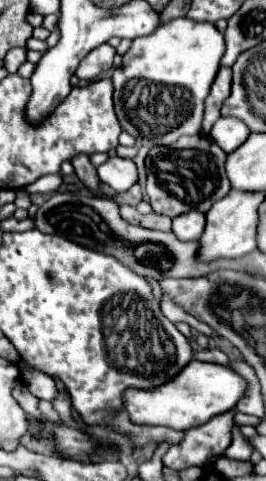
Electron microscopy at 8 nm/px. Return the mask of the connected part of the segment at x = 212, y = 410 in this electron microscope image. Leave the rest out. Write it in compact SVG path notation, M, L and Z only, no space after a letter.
M193 359L175 381L169 381L163 389L155 389L155 393L139 393L131 389L131 393L127 393L127 411L131 413L131 421L139 421L139 425L171 425L171 429L187 431L207 423L215 415L235 409L245 393L247 381L229 365Z

